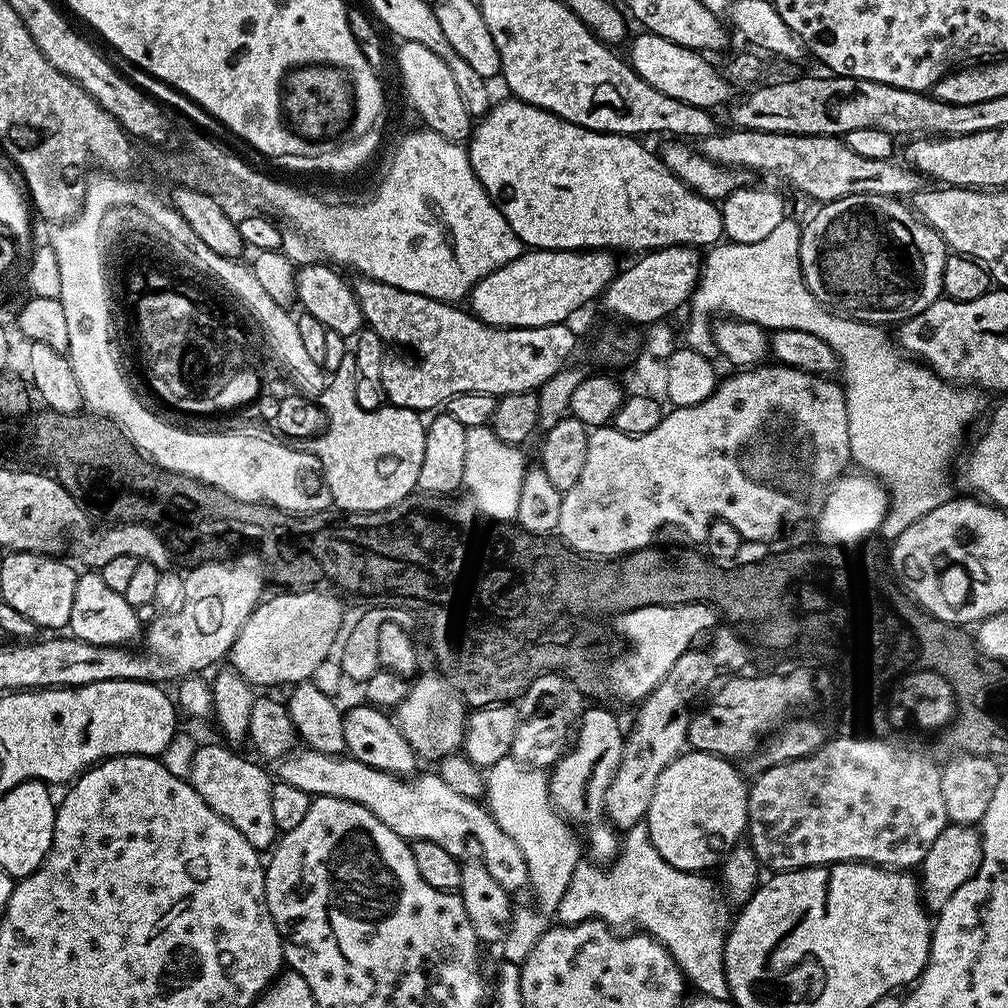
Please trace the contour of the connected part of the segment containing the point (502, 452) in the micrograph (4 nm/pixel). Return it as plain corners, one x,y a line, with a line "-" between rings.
480,424
466,427
466,470
463,487
468,488
475,507
484,511
489,521
515,521
526,465
524,456
515,444
502,442
487,427

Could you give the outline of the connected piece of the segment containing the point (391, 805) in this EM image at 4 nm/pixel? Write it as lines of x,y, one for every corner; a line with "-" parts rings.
307,746
289,752
275,768
274,776
279,783
298,786
298,790
306,790
313,798
329,796
366,806
378,822
386,822
386,826
403,840
434,842
461,862
481,860
486,870
494,874
494,882
509,894
517,894
529,887
526,858
522,858
522,850
518,850
514,838
508,837
506,830
494,822
483,803
458,794
458,790
442,782
439,774
416,774
405,778
366,766
347,754
322,754

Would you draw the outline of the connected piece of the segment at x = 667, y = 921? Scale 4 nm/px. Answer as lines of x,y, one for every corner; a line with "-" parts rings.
647,823
635,824
623,833
622,843
616,859
607,866
596,862
581,862
570,877
570,886
566,886
566,894
562,894
562,902
558,902
554,916
560,924
578,924
587,920
600,920
613,930
639,930
652,936
674,958
674,962
684,972
685,981
696,987
701,996
729,999
728,983
724,973
724,942
726,939
726,920
724,924
724,904
726,893
719,883
707,880
707,875
699,872
678,870
654,850
654,842
650,842
650,830

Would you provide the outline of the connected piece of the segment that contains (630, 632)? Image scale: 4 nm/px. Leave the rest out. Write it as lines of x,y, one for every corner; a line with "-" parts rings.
689,604
642,606
615,617
617,630
632,647
616,656
616,667
613,669
616,688
625,695
639,696
643,702
663,682
666,674
670,674
670,666
674,666
674,662
678,662
678,658
682,658
682,654
692,647
688,643
689,637
696,634
697,629
704,634
704,626
711,628
712,618
712,611
691,608

